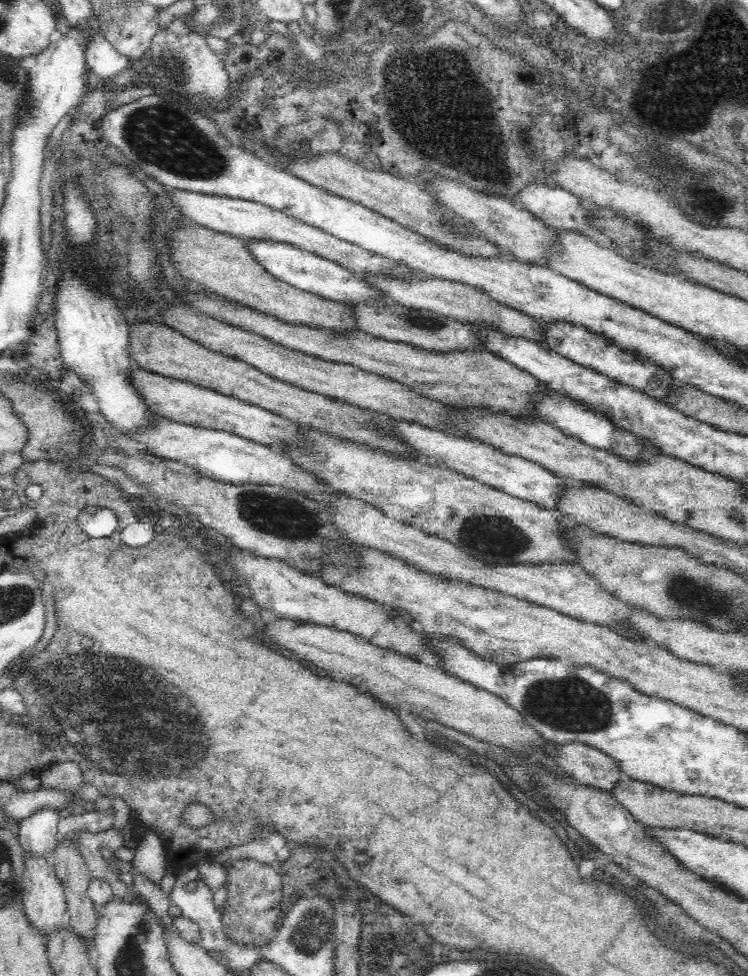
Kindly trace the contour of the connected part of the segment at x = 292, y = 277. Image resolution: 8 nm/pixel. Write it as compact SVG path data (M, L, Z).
M248 241L248 250L252 257L259 262L274 278L287 282L297 289L317 294L323 299L334 302L348 302L348 304L359 304L360 302L370 302L383 298L376 288L368 285L362 278L357 277L347 268L339 263L329 261L320 255L296 248L294 246L273 241Z

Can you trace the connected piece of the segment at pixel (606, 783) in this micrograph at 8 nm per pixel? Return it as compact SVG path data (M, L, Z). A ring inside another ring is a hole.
M578 741L555 743L554 746L558 747L558 757L554 762L558 765L559 770L572 777L578 786L592 786L610 793L614 784L622 779L618 763L594 747Z

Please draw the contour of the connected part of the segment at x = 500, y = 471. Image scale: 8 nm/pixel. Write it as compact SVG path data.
M374 414L376 428L389 428L403 440L408 447L414 447L424 458L438 465L456 471L464 476L490 485L494 489L510 494L512 497L535 503L546 510L556 509L559 498L563 497L566 483L553 472L524 458L502 453L502 450L483 444L470 437L456 437L410 423L400 418L389 417L387 414Z

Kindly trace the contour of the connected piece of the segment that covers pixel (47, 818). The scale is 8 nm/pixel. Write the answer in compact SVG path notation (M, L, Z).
M44 809L22 819L19 829L19 843L32 856L44 856L52 862L52 852L57 849L58 813Z

